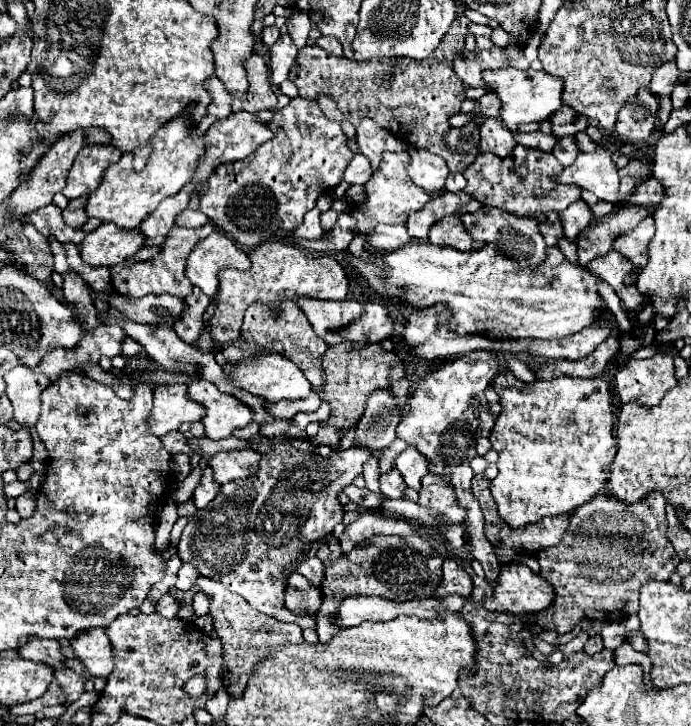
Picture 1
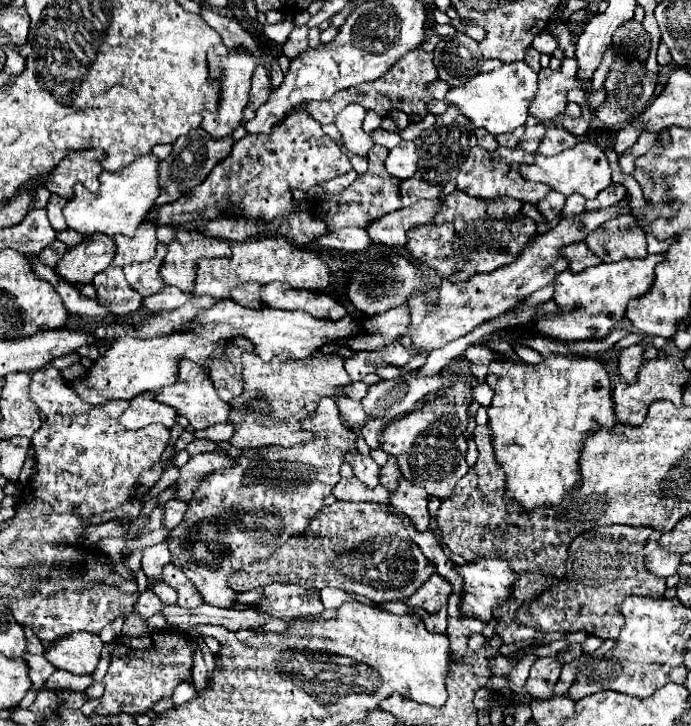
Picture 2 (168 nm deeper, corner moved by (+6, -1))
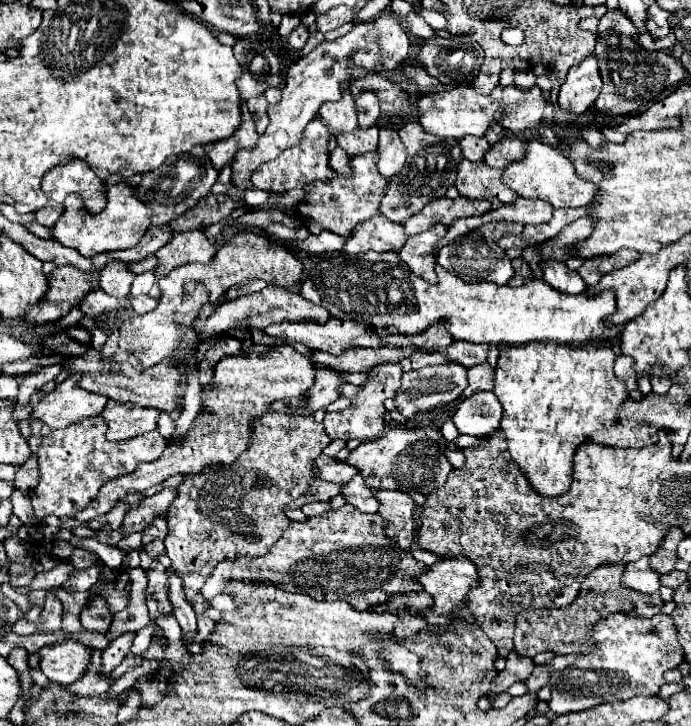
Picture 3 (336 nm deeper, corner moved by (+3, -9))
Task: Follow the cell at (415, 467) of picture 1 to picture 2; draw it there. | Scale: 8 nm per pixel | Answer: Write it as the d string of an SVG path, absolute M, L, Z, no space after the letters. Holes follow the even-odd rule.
M389 457L387 465L381 467L381 479L383 479L381 485L389 487L389 489L397 489L401 477L403 477L403 475L401 475L401 469L399 469L399 465L397 465L397 459L395 459L395 457Z

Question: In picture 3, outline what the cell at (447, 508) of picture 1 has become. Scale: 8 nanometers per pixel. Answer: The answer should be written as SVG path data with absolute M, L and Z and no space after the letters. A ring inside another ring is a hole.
M376 491L378 515L384 519L386 537L400 549L410 551L414 543L416 503L402 491Z

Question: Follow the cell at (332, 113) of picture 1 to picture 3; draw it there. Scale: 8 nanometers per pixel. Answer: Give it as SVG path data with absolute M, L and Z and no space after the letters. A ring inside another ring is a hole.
M374 125L370 129L358 129L354 133L340 133L340 135L336 135L336 141L350 157L354 157L358 153L376 151L376 147L378 147L378 131L380 131L380 127Z

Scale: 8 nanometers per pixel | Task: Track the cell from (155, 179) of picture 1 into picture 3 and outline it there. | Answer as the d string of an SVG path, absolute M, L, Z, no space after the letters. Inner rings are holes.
M110 179L110 183L106 183L106 197L108 205L102 215L86 215L86 211L82 211L82 199L78 199L78 195L66 197L64 211L56 225L50 229L52 239L56 239L64 247L76 249L84 257L134 247L150 227L152 213L144 203L138 203L138 199L134 199L134 187L128 187L120 179Z

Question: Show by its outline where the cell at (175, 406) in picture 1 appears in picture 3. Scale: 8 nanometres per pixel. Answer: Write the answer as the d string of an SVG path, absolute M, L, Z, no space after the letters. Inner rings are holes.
M110 401L112 407L106 407L102 411L102 417L108 425L106 437L110 441L122 441L122 439L132 439L136 435L142 435L146 431L156 429L156 419L160 411L148 409L148 407L136 407L132 403L116 403Z

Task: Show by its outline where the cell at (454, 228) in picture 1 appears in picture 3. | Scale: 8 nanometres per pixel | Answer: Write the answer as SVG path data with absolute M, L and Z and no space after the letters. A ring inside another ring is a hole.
M436 223L428 231L408 237L404 247L398 253L414 275L432 284L438 282L437 275L434 275L436 259L432 257L432 247L434 243L438 243L438 239L442 239L442 235L446 235L446 225Z

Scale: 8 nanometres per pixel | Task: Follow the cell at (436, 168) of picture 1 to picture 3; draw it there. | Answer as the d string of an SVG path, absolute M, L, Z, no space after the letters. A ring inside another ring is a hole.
M382 127L378 145L378 171L384 177L390 177L402 171L404 163L406 163L406 151L404 143L398 139L398 133L392 127Z

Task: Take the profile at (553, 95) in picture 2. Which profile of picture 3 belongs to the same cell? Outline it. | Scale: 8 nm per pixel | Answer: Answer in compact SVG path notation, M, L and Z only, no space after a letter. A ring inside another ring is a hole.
M514 85L504 87L502 103L496 109L498 125L510 135L524 129L538 129L542 125L546 103L548 101L542 97L538 87L530 87L528 91L520 91Z

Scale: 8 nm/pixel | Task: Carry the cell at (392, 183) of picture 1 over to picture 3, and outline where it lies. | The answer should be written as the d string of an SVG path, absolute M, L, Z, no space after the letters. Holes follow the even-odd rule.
M376 151L356 155L356 157L350 157L352 177L344 177L340 173L334 173L326 181L310 183L304 189L304 193L306 193L304 199L296 207L296 213L300 215L302 225L310 233L320 233L320 231L328 229L336 235L350 237L350 231L356 227L356 223L368 221L374 215L378 215L378 205L380 205L380 199L382 199L384 189L386 189L386 179L378 173L376 161L378 161Z

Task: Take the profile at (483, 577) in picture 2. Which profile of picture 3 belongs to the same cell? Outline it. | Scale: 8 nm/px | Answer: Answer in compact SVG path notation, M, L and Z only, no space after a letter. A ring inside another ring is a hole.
M450 557L450 559L440 559L438 563L426 567L418 577L414 577L416 583L422 585L422 589L432 597L432 605L422 611L422 617L428 621L428 625L446 625L452 619L452 611L462 605L462 599L468 595L468 591L478 583L476 575L476 565L468 563L464 557Z

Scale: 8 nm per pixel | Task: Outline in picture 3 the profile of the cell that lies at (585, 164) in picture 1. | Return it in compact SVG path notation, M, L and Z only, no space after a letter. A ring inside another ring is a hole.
M536 139L526 141L526 151L522 159L516 159L504 167L502 183L524 199L540 199L550 203L552 207L584 207L594 197L594 185L574 175L570 159L566 159L566 155L556 147L550 147Z

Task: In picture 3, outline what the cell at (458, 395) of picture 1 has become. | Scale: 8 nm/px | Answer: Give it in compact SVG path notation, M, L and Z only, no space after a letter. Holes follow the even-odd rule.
M390 429L380 439L360 443L354 451L350 451L346 463L358 469L370 489L408 489L428 495L434 487L442 487L442 483L446 483L446 475L452 469L444 451L446 441L438 429Z

